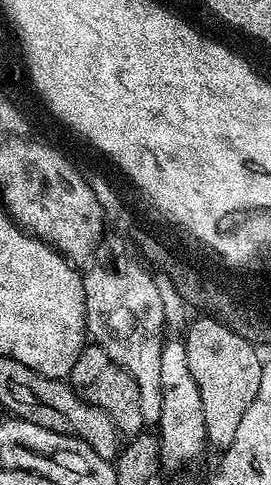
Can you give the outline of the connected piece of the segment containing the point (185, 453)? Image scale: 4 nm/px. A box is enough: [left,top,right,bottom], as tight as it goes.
[158,337,208,467]

